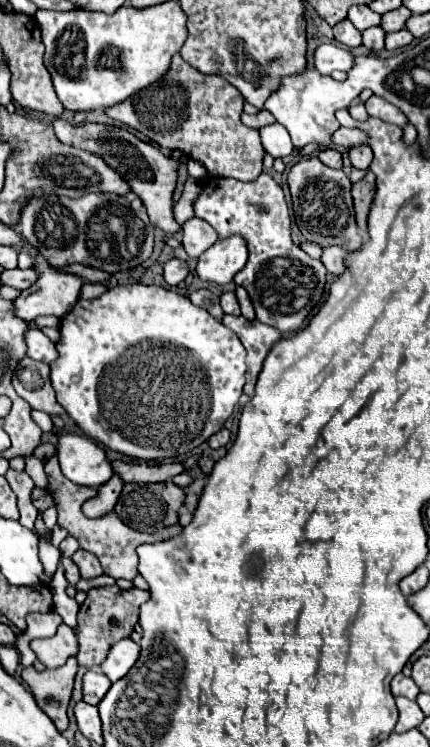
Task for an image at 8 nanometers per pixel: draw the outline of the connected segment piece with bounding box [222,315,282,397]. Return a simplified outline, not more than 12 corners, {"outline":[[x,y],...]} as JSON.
{"outline":[[224,315],[246,347],[244,393],[254,395],[254,385],[270,347],[282,337],[260,321]]}

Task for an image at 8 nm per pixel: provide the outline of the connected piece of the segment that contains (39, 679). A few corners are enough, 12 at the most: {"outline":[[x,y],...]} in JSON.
{"outline":[[78,661],[36,671],[26,667],[38,707],[58,731],[68,727],[68,703]]}

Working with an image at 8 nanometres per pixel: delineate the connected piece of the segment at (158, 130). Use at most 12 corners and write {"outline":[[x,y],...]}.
{"outline":[[176,53],[104,113],[214,177],[254,181],[242,93]]}

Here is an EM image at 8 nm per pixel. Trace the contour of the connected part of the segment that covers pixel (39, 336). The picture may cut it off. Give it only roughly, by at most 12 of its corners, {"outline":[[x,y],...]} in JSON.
{"outline":[[36,327],[26,333],[28,357],[52,363],[56,345]]}

